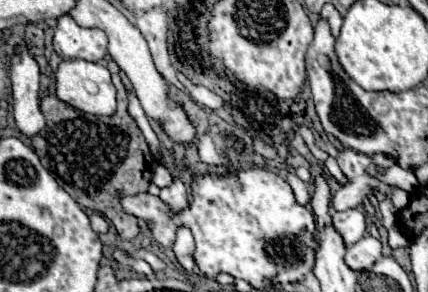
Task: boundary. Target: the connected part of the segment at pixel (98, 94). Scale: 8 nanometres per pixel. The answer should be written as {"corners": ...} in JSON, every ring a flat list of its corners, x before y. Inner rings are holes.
{"corners":[[64,59,56,73,56,99,76,107,78,111,92,115,112,115,116,111,116,91,110,79,110,71,100,63,90,63,84,59]]}

